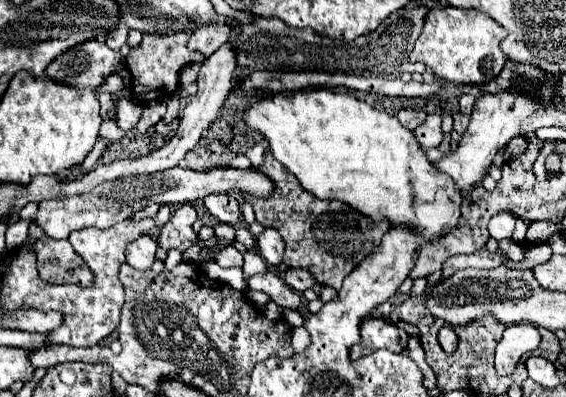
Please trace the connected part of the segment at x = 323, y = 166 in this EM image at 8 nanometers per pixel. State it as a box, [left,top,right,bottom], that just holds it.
[241,90,461,242]

